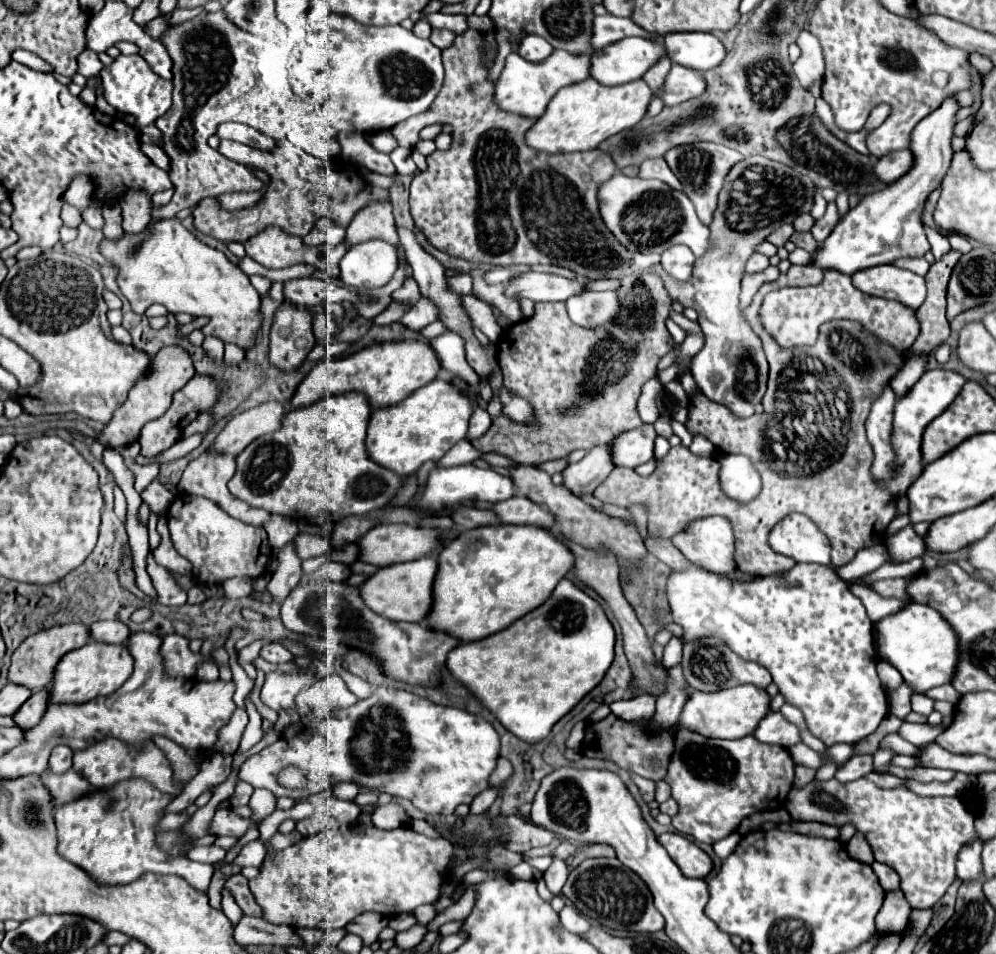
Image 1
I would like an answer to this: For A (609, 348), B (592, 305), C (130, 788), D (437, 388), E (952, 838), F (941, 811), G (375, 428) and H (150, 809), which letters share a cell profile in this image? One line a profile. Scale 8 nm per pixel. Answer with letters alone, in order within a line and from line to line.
A
B
C H
D G
E F

